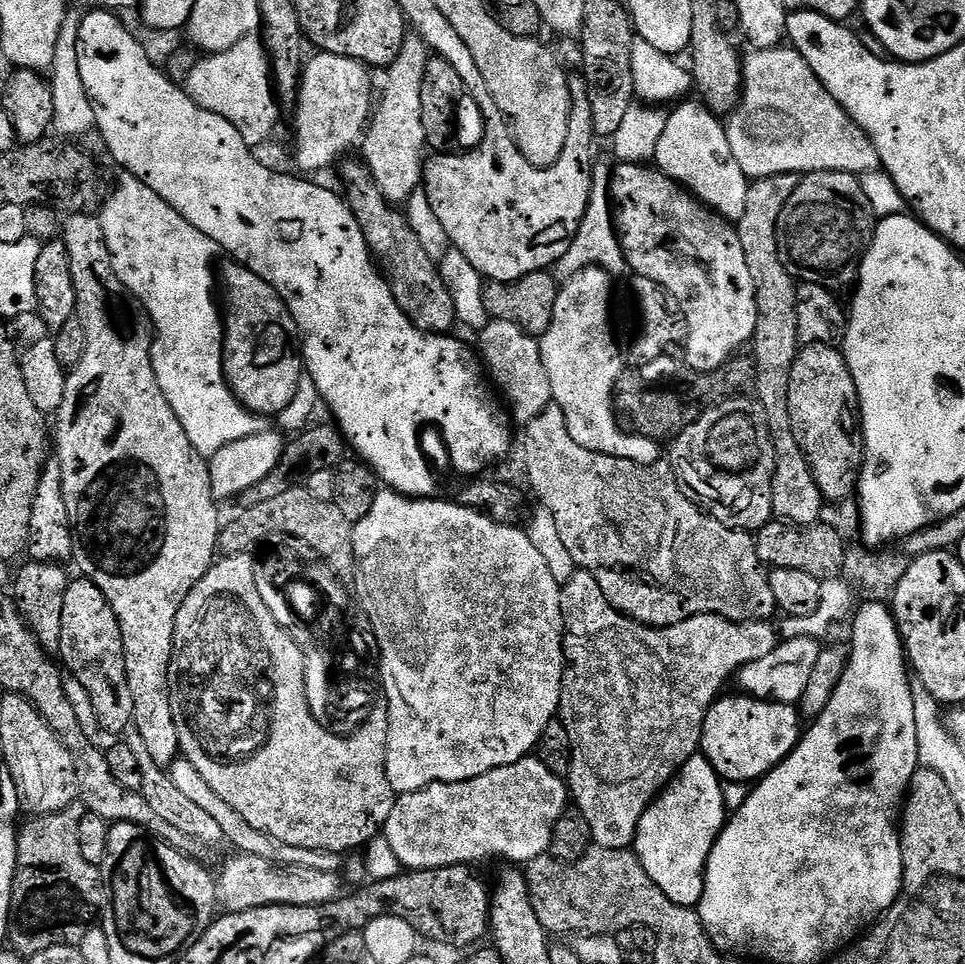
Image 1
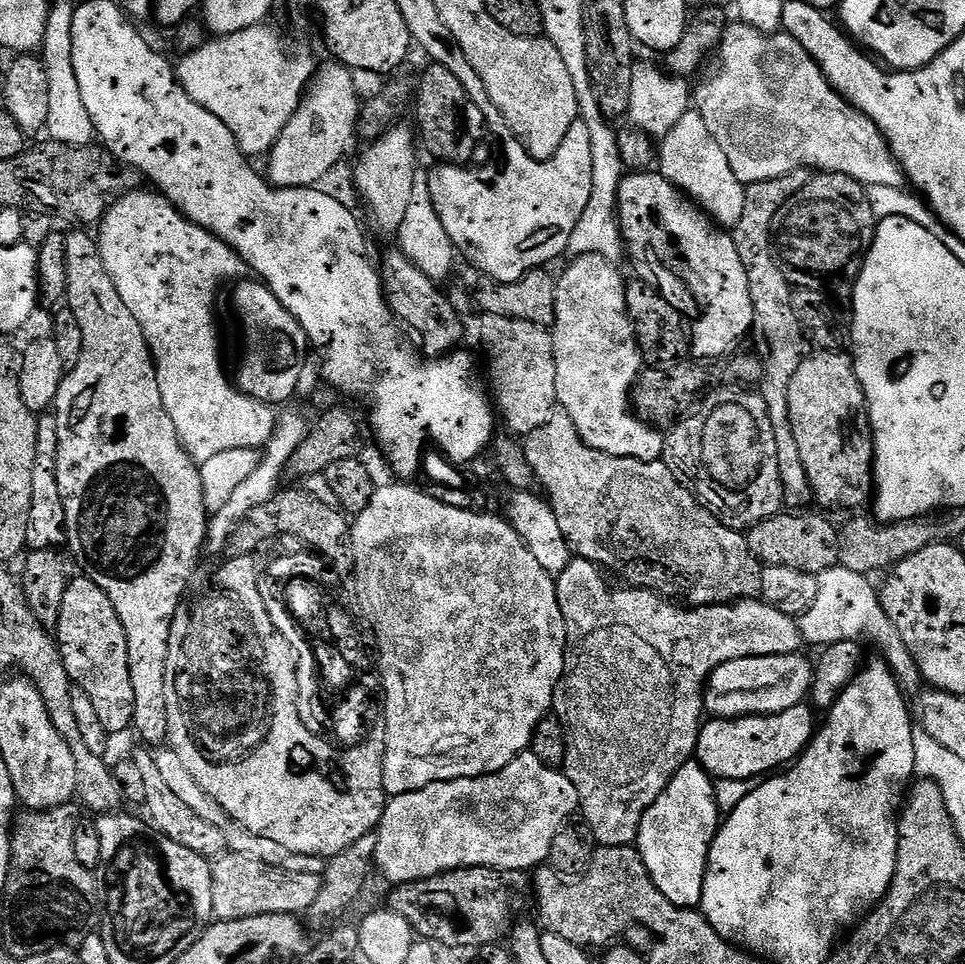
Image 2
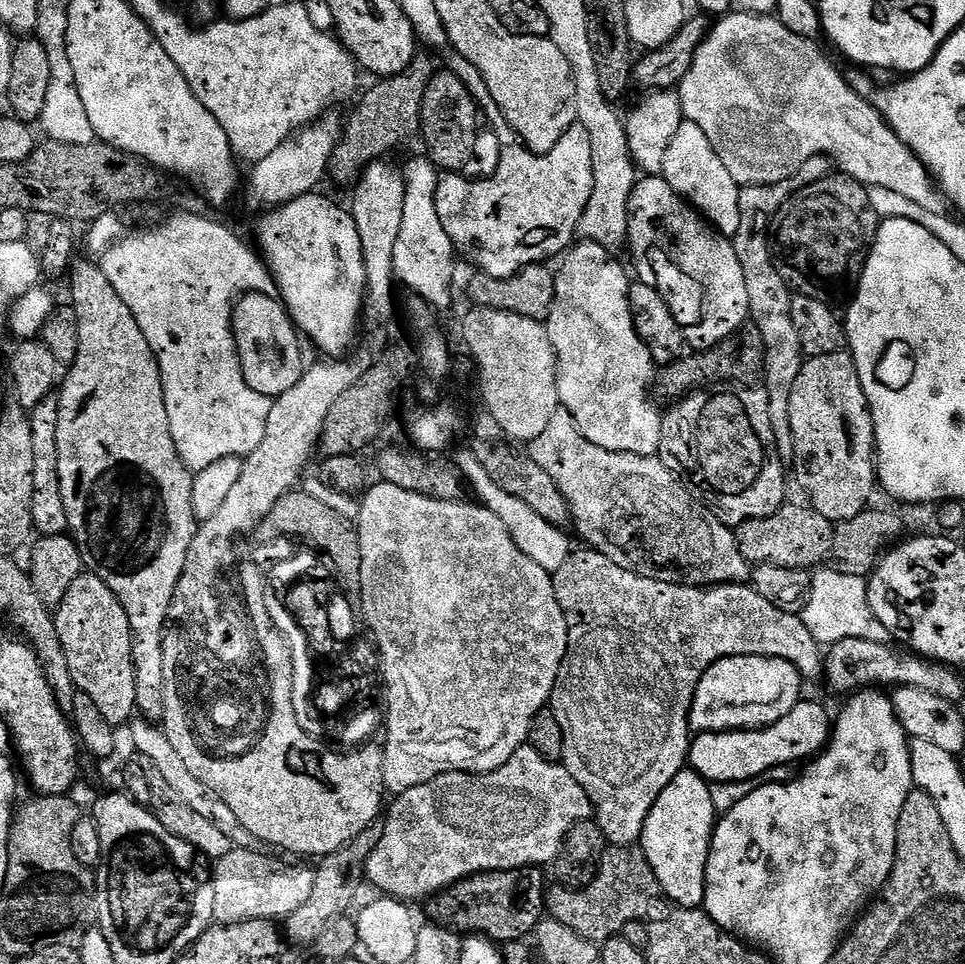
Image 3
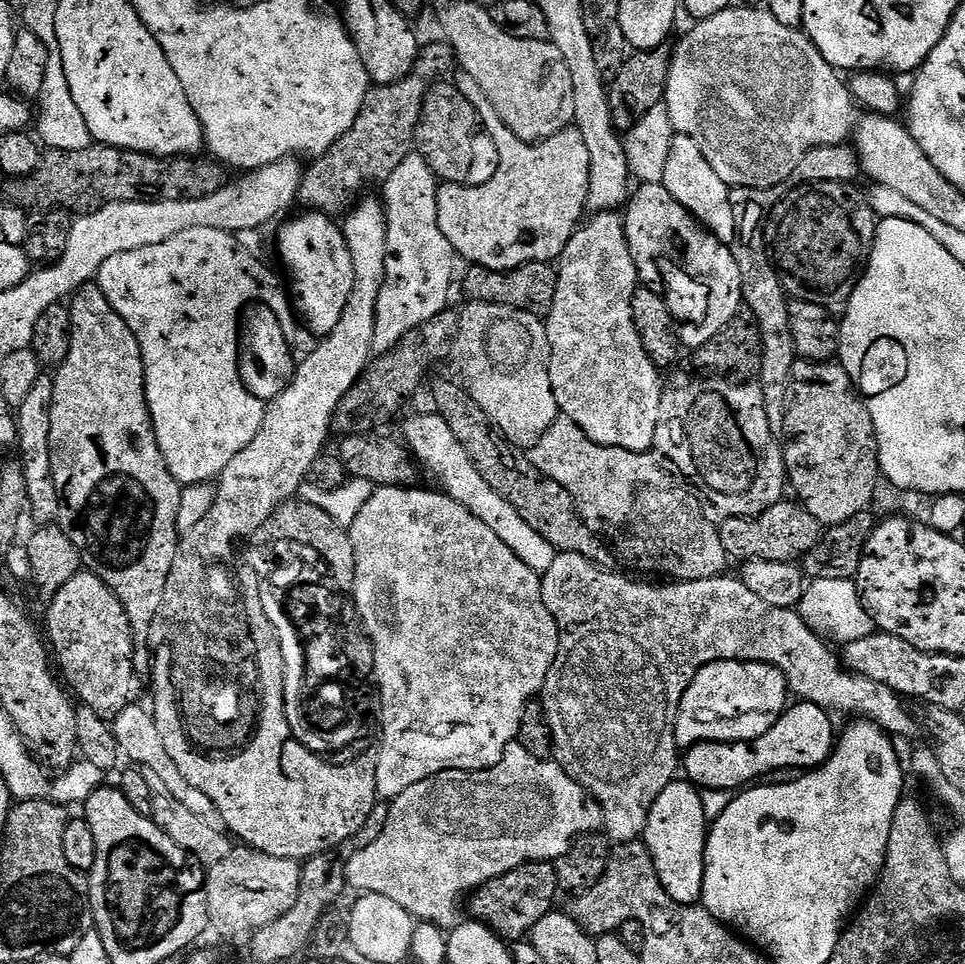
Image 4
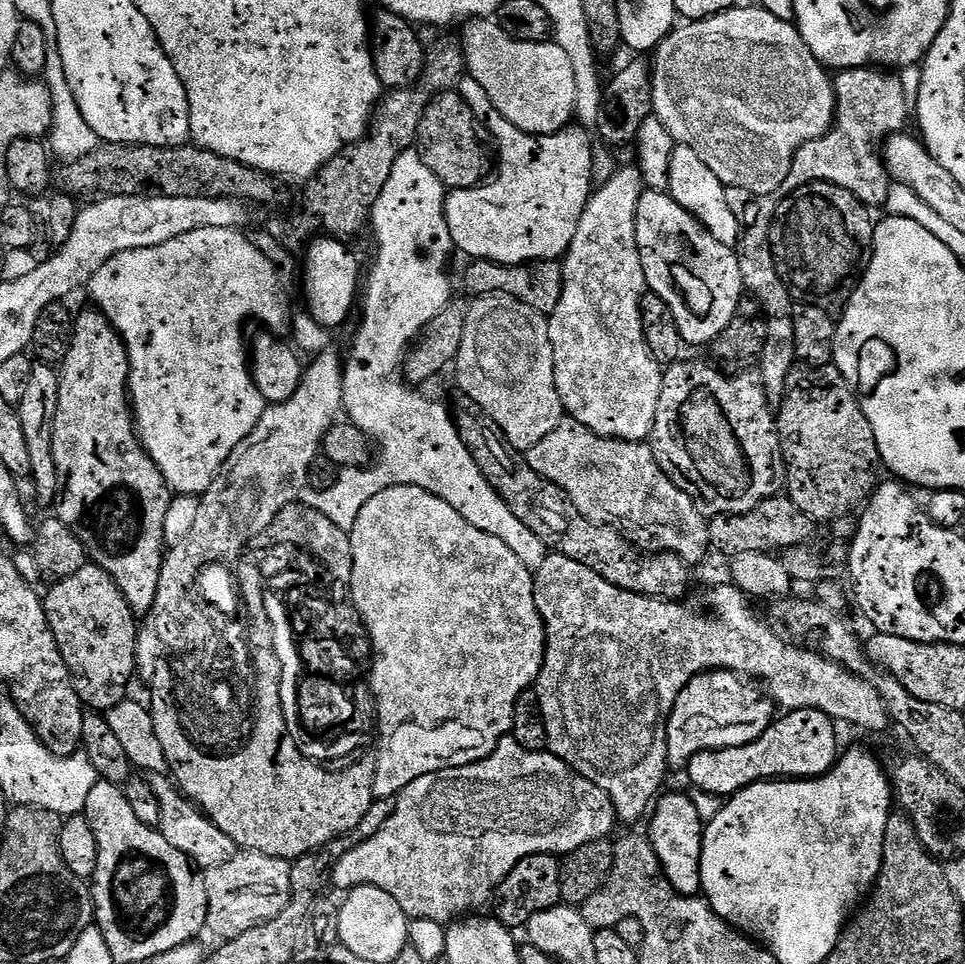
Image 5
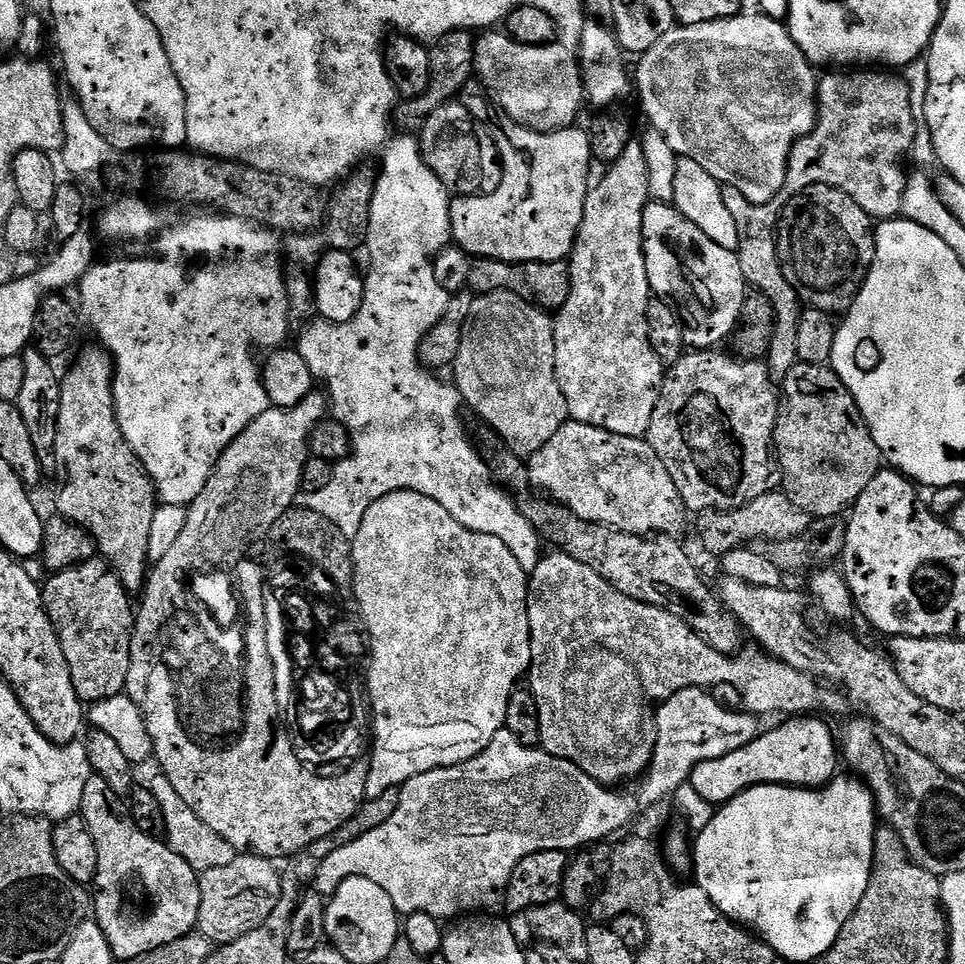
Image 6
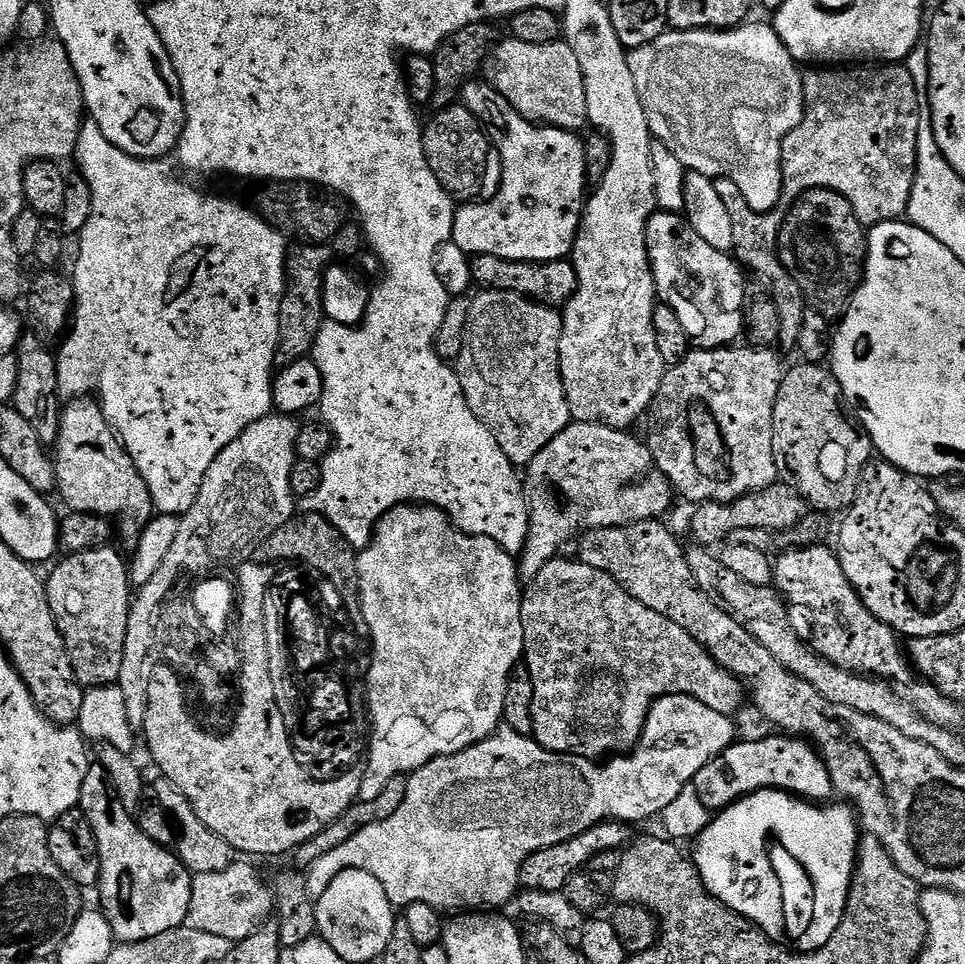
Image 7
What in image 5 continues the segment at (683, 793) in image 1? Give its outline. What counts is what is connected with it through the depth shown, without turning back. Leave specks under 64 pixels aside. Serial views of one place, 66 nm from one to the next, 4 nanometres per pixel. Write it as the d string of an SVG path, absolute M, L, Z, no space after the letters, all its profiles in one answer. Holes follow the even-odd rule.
M672 792L661 795L655 801L650 812L652 825L646 829L646 835L652 841L654 854L658 854L658 862L674 890L683 896L694 896L701 891L700 863L702 862L702 842L706 823L699 816L698 809L691 795Z

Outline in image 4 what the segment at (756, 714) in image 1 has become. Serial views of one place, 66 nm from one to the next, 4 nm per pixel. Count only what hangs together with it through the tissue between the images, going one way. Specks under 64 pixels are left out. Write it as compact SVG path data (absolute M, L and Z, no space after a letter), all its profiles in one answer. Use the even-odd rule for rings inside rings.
M796 702L789 707L788 711L778 718L778 722L766 734L762 734L753 740L737 740L734 744L722 742L702 741L693 748L687 749L682 756L682 772L691 783L703 790L733 791L743 789L745 786L755 785L763 781L764 776L772 771L782 770L783 767L804 767L807 770L820 767L832 757L833 747L838 739L837 733L832 733L832 720L827 708L819 708L814 702Z

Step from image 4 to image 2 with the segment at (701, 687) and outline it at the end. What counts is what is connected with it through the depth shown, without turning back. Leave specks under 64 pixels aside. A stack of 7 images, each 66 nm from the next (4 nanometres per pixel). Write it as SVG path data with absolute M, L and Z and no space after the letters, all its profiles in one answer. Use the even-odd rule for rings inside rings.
M800 652L778 654L777 656L751 656L750 658L734 658L734 662L726 662L714 669L708 678L704 692L704 710L709 717L733 720L736 716L773 716L779 712L790 710L794 706L805 703L812 691L813 661L807 660Z

